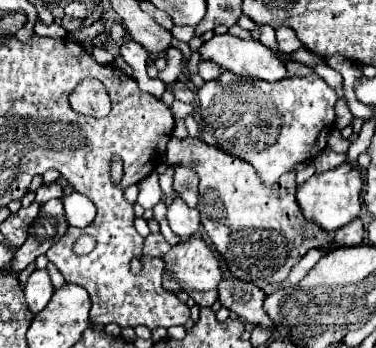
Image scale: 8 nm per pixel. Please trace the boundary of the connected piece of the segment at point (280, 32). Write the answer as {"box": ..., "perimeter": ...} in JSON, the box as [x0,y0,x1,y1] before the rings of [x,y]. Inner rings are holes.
{"box":[275,27,303,53],"perimeter":[[[289,27],[275,29],[275,35],[277,35],[277,43],[279,43],[279,47],[281,47],[283,53],[293,53],[293,51],[297,51],[297,49],[303,47],[303,43],[297,39],[295,31],[289,29]]]}

